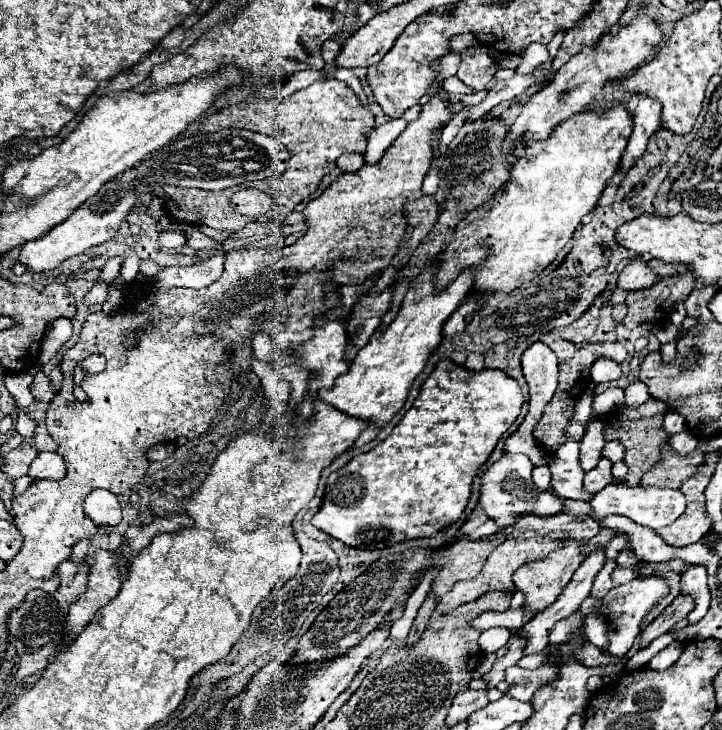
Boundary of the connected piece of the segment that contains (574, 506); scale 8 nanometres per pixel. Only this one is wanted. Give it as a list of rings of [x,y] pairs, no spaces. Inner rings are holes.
[[[566,499],[563,507],[563,513],[572,516],[590,515],[592,508],[588,502],[581,500]]]

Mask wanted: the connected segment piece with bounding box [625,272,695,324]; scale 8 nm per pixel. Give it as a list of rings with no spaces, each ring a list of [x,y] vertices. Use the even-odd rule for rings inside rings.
[[[691,272],[685,276],[671,276],[657,280],[651,288],[629,292],[625,304],[633,318],[639,322],[657,324],[665,314],[673,310],[677,302],[683,302],[695,288],[695,278]]]

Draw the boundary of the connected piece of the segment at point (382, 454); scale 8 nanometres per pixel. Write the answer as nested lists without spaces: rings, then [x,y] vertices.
[[[441,358],[423,382],[413,406],[405,412],[389,438],[365,454],[357,454],[343,468],[329,474],[325,500],[311,524],[347,546],[385,548],[399,540],[437,536],[439,530],[459,520],[471,494],[471,482],[479,466],[489,458],[497,440],[509,430],[521,412],[523,394],[519,384],[501,370],[473,372]]]

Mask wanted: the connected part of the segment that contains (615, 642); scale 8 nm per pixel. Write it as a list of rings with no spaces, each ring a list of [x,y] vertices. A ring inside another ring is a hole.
[[[615,568],[611,578],[613,578],[613,586],[615,588],[611,588],[609,594],[601,602],[601,614],[607,616],[607,638],[609,638],[609,644],[607,644],[605,652],[607,654],[627,654],[633,648],[635,638],[641,632],[643,618],[649,614],[649,610],[663,596],[669,594],[669,586],[665,584],[665,578],[659,578],[659,576],[635,578],[633,570],[621,570],[621,568]],[[623,582],[627,582],[627,584],[623,584]],[[617,584],[621,584],[621,586],[617,586]]]

